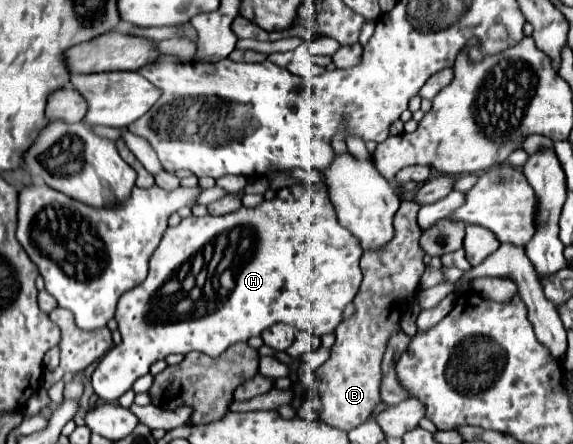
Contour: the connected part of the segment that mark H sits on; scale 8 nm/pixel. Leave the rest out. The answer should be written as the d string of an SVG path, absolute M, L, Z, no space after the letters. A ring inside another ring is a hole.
M318 183L318 185L290 185L290 187L282 187L276 195L276 199L272 201L264 201L260 203L258 207L254 209L248 209L248 207L242 207L240 211L234 211L234 213L228 213L228 215L222 215L222 217L214 217L214 215L204 215L204 217L186 217L182 219L176 227L168 227L160 245L156 247L154 255L150 257L148 261L148 277L134 289L126 291L120 301L118 301L118 309L116 309L116 321L118 321L118 329L122 333L122 345L118 347L112 347L100 361L100 365L96 367L94 375L92 375L92 387L96 389L96 395L102 399L102 401L118 401L120 395L124 395L132 383L146 375L150 371L150 365L158 359L164 359L166 355L170 353L190 353L190 351L200 351L200 353L206 353L210 357L218 357L220 353L224 353L230 345L234 343L240 343L240 341L248 341L250 337L254 335L260 335L266 327L270 327L272 323L288 323L292 327L298 327L298 329L306 329L318 337L322 337L324 333L330 333L338 327L338 323L342 321L342 309L356 297L358 293L358 287L360 287L360 281L362 281L362 271L358 267L358 261L360 261L360 255L362 255L362 249L358 247L358 239L354 239L354 235L350 235L350 231L346 231L336 215L334 215L334 205L330 203L330 197L328 197L328 191L326 191L326 185L324 183ZM172 283L180 283L180 289L176 291Z

